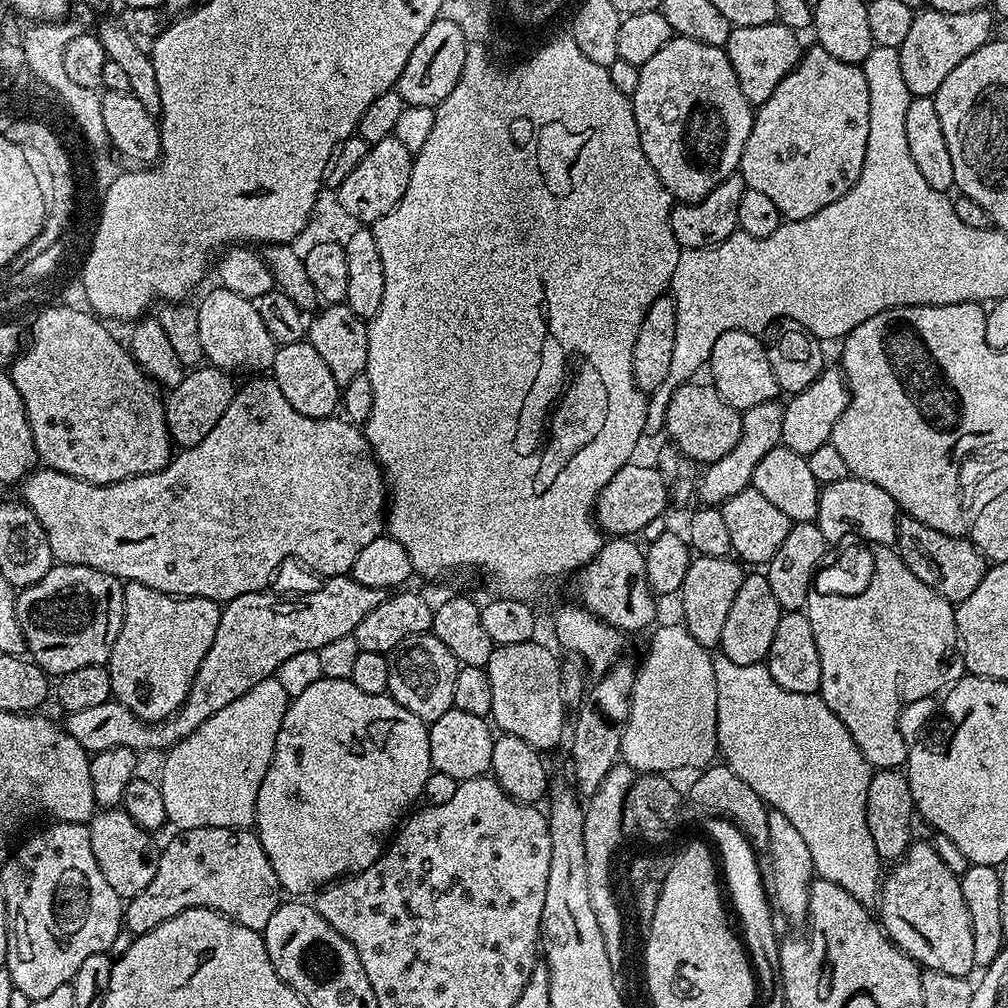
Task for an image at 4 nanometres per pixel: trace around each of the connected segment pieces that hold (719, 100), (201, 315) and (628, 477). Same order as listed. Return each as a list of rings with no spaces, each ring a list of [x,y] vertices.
[[[673,35],[672,40],[666,42],[666,46],[662,46],[662,50],[658,50],[658,54],[654,54],[654,58],[650,58],[650,62],[642,65],[638,74],[638,90],[634,90],[630,99],[634,110],[634,122],[638,122],[638,138],[642,142],[642,154],[646,154],[646,162],[650,162],[650,166],[654,166],[654,174],[658,174],[662,186],[666,186],[673,201],[691,202],[706,198],[706,194],[710,194],[710,190],[714,190],[714,186],[718,186],[726,178],[737,175],[742,150],[746,150],[746,138],[750,138],[754,106],[746,98],[746,94],[742,94],[742,86],[738,84],[734,66],[730,66],[730,58],[724,48],[706,46],[702,42],[694,42],[685,36]]]
[[[218,286],[201,300],[196,311],[202,352],[213,367],[227,372],[264,372],[271,369],[278,345],[263,325],[253,301]]]
[[[627,463],[602,486],[596,499],[594,519],[601,533],[612,538],[632,538],[637,535],[635,532],[650,527],[667,508],[670,508],[668,488],[659,470]]]

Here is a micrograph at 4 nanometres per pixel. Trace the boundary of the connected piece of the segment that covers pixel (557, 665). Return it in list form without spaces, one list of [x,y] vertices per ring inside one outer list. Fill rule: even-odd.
[[[530,639],[493,647],[487,666],[494,701],[490,720],[497,729],[500,727],[501,733],[522,738],[522,742],[530,742],[530,746],[547,750],[563,736],[565,739],[566,701],[562,690],[561,661],[556,661],[555,654],[546,645],[536,643],[535,639]]]

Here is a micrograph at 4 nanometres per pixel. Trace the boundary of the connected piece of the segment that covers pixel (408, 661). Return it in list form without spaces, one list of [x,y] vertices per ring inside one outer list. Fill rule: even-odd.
[[[423,632],[420,636],[406,638],[390,653],[388,661],[390,666],[390,682],[387,695],[391,696],[398,706],[406,706],[410,714],[414,714],[419,720],[431,722],[442,718],[446,710],[450,710],[454,702],[454,681],[458,678],[457,664],[454,654],[446,650],[443,642],[431,632]]]

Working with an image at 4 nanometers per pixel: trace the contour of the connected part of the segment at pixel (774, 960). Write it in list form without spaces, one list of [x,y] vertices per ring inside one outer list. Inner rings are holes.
[[[707,817],[705,819],[704,830],[714,840],[712,841],[717,857],[720,859],[722,880],[724,888],[733,913],[738,914],[742,926],[740,930],[747,951],[749,952],[757,977],[761,980],[761,987],[768,988],[774,984],[776,971],[780,966],[779,937],[774,930],[774,920],[772,918],[772,902],[764,881],[764,876],[760,874],[756,856],[757,851],[752,848],[748,839],[736,826],[726,819]]]

